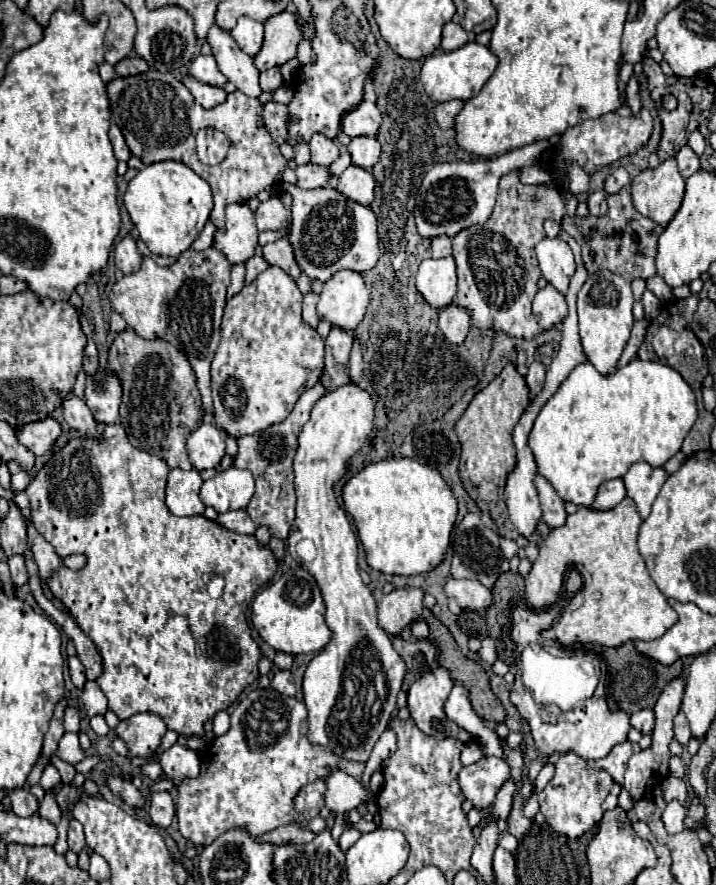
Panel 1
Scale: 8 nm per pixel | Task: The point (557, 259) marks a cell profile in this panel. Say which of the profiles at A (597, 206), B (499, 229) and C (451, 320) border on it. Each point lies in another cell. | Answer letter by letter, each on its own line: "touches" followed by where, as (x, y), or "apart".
A: apart
B: touches (536, 256)
C: apart

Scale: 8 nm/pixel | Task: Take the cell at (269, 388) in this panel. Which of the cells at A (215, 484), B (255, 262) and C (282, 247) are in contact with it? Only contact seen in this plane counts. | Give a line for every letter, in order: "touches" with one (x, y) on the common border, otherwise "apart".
A: apart
B: touches (258, 275)
C: touches (283, 270)

